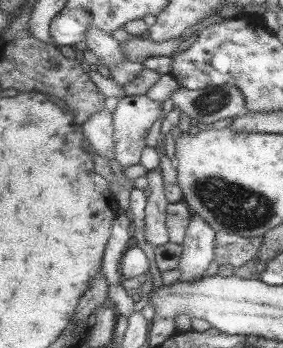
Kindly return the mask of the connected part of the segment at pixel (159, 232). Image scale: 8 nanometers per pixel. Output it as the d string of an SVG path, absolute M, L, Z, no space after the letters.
M158 166L148 170L146 179L150 193L146 197L143 210L144 234L146 243L152 248L157 248L169 242L165 225L165 210L168 202L164 198L162 176Z

